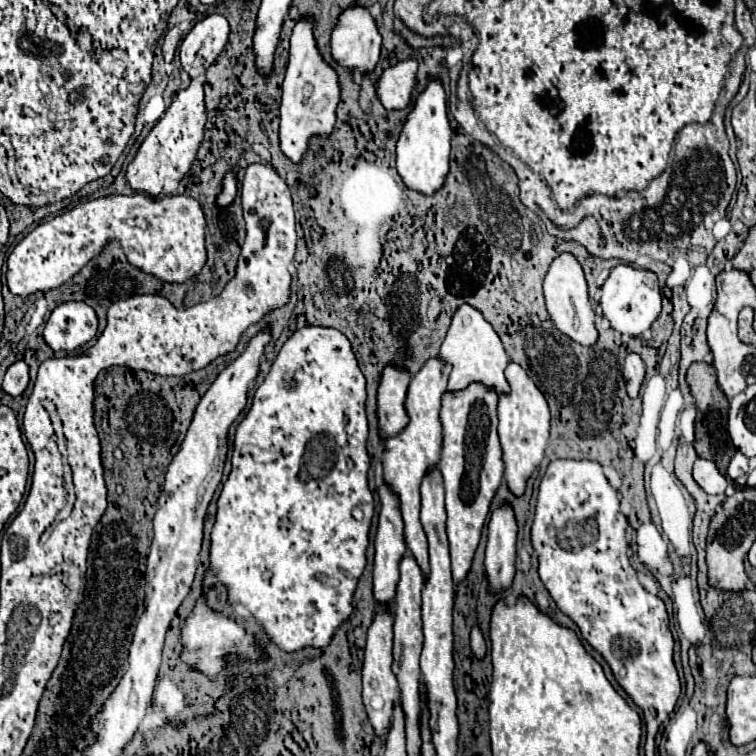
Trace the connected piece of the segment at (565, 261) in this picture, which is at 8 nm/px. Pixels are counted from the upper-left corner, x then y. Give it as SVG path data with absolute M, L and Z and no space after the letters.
M562 252L552 260L550 270L544 278L544 298L548 314L560 332L564 332L582 346L593 346L596 343L598 332L595 327L594 312L588 300L584 270L570 252Z

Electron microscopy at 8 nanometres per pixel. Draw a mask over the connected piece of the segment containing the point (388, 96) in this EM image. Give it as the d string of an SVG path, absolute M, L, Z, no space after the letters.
M408 58L382 70L376 82L376 94L386 110L404 108L408 104L410 92L416 82L416 68L418 68L418 62Z

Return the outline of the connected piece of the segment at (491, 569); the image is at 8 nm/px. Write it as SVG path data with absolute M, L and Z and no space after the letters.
M502 504L490 514L486 544L486 574L494 592L512 584L518 524L512 504Z

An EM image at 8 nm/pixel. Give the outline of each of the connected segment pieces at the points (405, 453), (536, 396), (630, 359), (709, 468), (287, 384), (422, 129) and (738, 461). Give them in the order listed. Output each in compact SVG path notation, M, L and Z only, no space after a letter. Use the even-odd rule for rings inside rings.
M438 356L426 360L426 366L422 366L422 370L414 374L406 398L410 424L396 438L388 438L384 442L384 456L382 456L384 482L400 496L406 546L424 574L428 574L428 542L426 542L426 532L420 524L420 482L424 474L440 460L442 426L438 426L438 414L440 414L440 398L442 392L446 390L448 374L450 374L450 366L442 366L442 358Z
M510 362L506 368L506 378L510 384L510 392L502 394L498 402L498 436L504 450L508 488L516 496L520 496L526 488L526 480L532 476L532 472L544 458L544 448L550 432L550 410L544 394L534 386L534 382L530 382L530 376L526 374L526 370L522 370L522 366Z
M628 354L622 368L622 376L626 392L632 400L639 395L640 386L642 386L645 379L645 374L646 366L644 360L638 354Z
M698 458L694 462L694 472L692 472L696 484L706 492L706 494L724 494L728 480L718 472L716 464L710 460Z
M304 326L296 330L286 344L280 348L268 376L258 386L252 406L244 420L238 424L234 436L234 454L232 454L232 470L228 480L222 486L218 498L218 514L212 528L212 546L210 546L210 570L206 574L206 584L210 586L226 586L228 600L246 606L256 620L262 624L262 630L270 636L274 644L278 644L286 652L302 650L304 646L324 648L334 630L352 614L352 594L356 590L358 578L366 566L366 546L368 546L368 530L374 515L374 500L372 492L366 484L366 474L370 468L370 458L366 452L366 438L368 438L368 422L366 422L366 380L354 356L350 340L336 328L326 326ZM354 510L362 510L364 518L356 520Z
M430 78L426 88L418 94L412 110L408 112L396 144L398 174L402 176L408 188L422 194L434 194L444 184L444 178L448 174L448 160L450 160L450 136L452 136L452 128L448 122L446 94L442 82L440 78Z
M736 452L736 454L732 456L730 464L728 464L728 476L730 476L732 480L736 480L736 478L744 476L746 472L748 472L748 458L746 458L744 454Z

